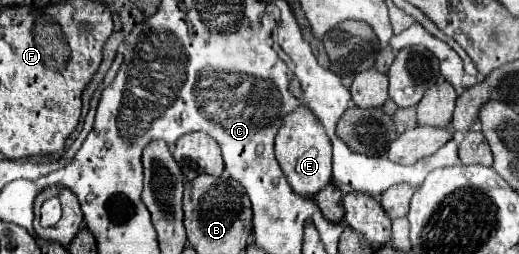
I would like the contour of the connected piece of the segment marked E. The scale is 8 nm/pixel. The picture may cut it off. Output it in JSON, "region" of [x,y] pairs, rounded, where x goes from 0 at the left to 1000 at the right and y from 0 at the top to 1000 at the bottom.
{"region":[[[590,413],[570,421],[547,461],[547,484],[532,531],[532,626],[555,697],[563,744],[586,776],[609,768],[624,744],[640,697],[640,571],[620,484]]]}

